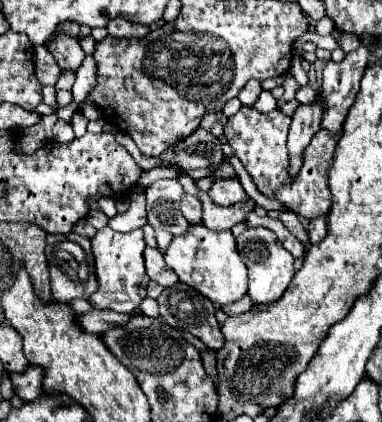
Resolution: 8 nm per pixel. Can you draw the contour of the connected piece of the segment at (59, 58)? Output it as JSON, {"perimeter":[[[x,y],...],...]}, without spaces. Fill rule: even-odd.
{"perimeter":[[[57,35],[49,51],[63,71],[77,71],[85,59],[85,51],[81,49],[79,41],[71,39],[69,35]]]}

